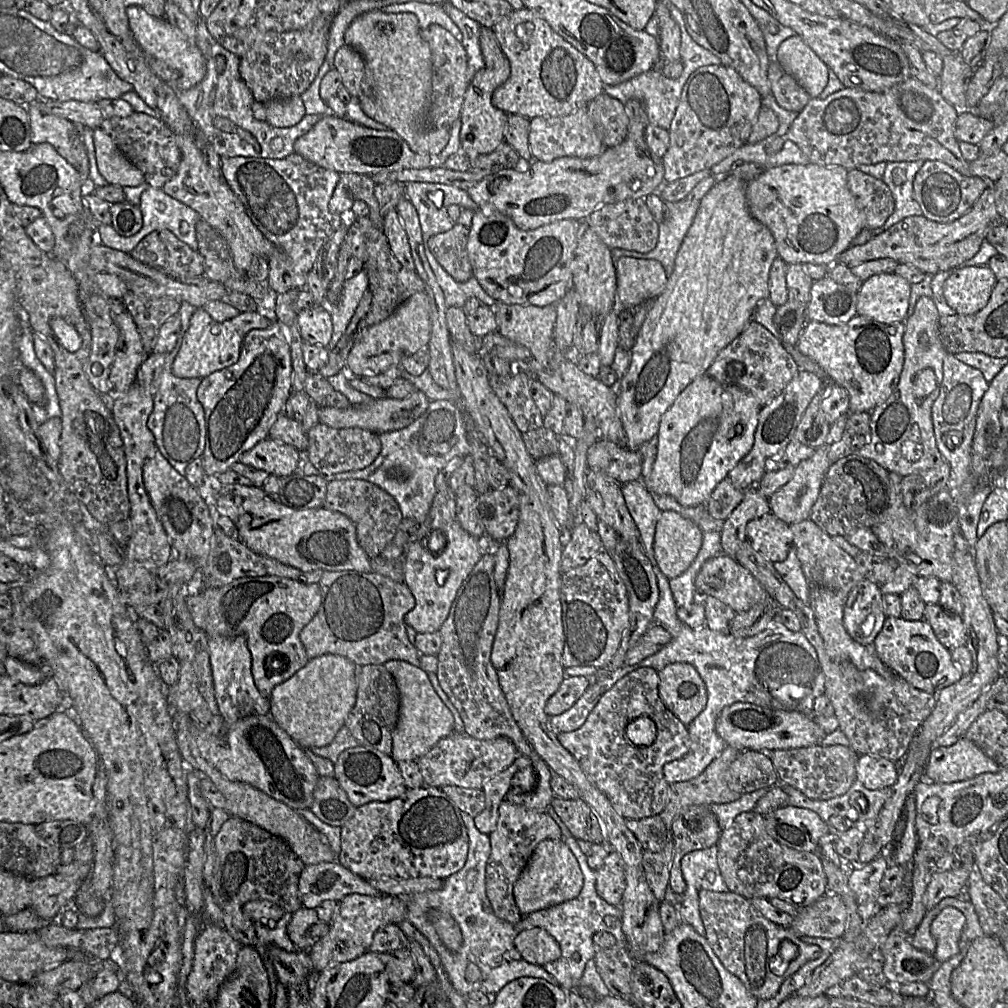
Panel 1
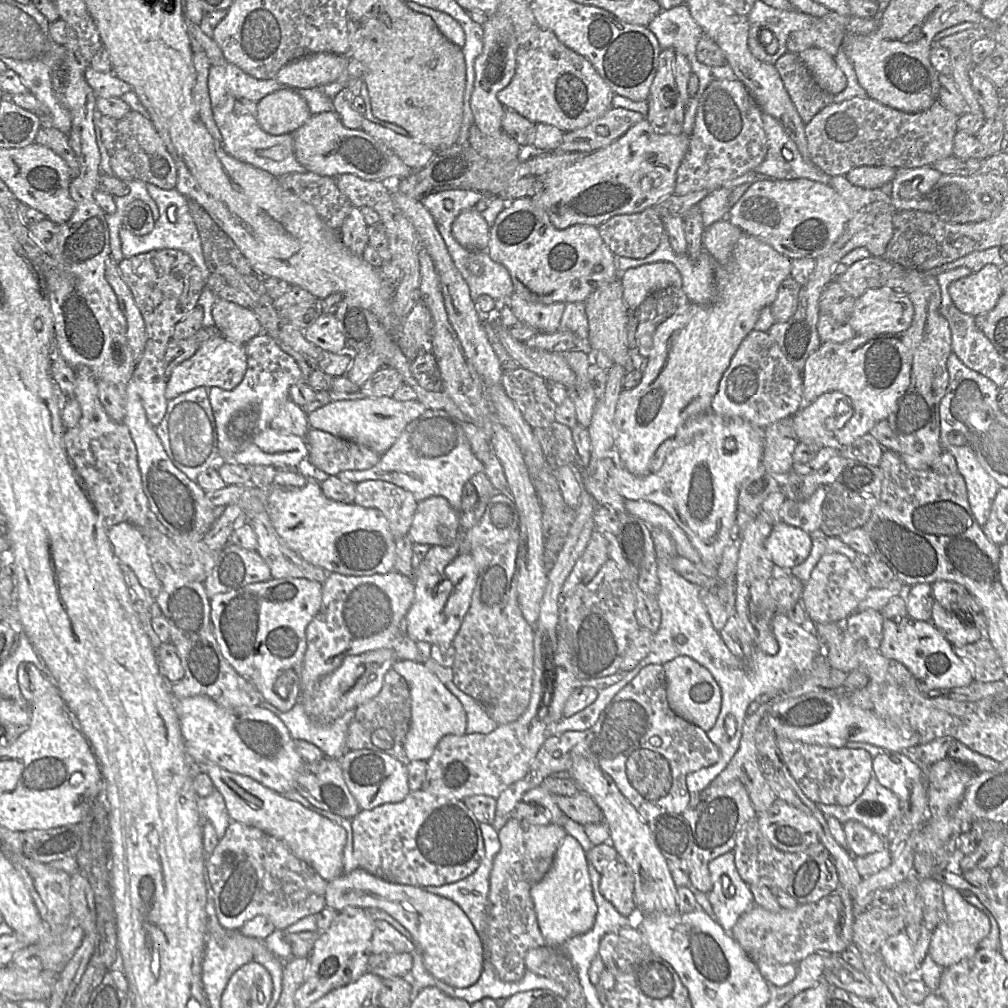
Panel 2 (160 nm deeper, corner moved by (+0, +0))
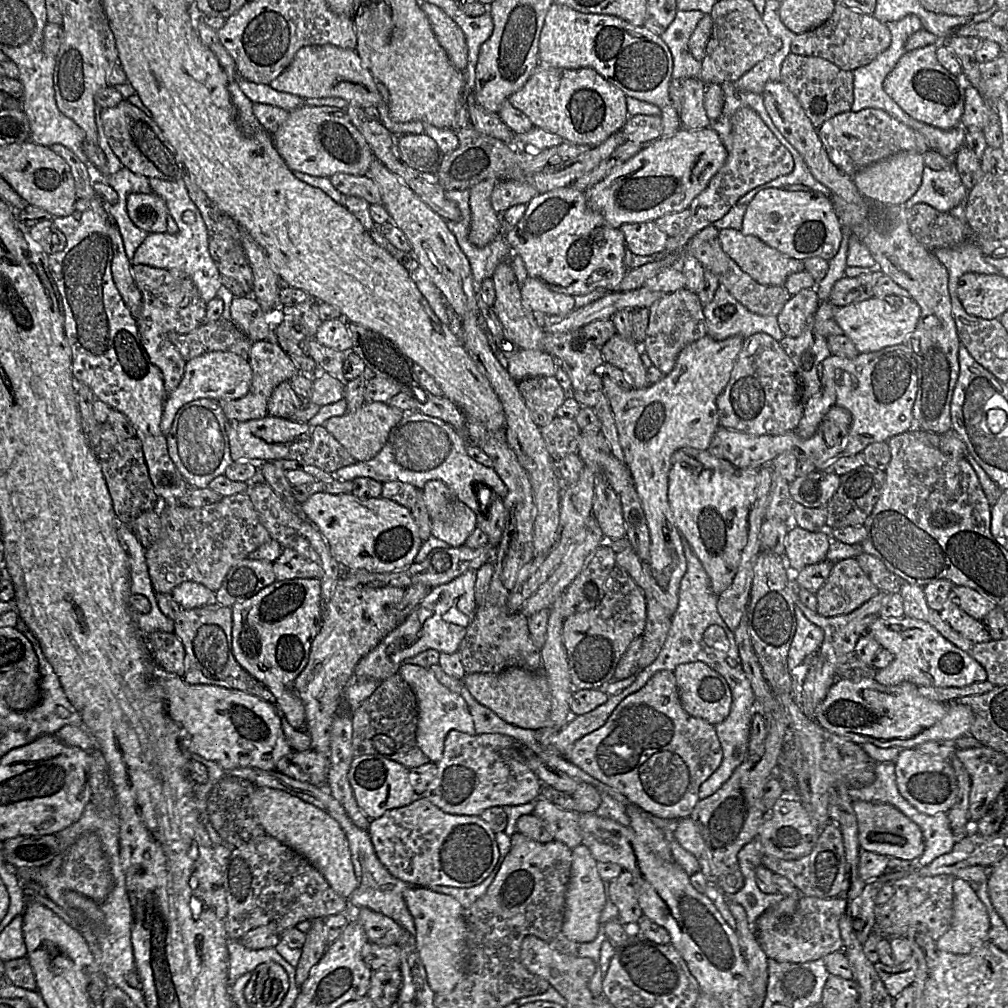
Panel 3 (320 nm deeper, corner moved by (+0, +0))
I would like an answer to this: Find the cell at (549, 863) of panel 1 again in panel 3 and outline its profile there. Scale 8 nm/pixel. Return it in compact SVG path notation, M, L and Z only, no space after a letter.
M582 843L572 849L571 877L566 894L562 928L565 936L577 944L592 942L599 932L600 917L605 906L605 900L605 884L599 875L597 861L590 850Z

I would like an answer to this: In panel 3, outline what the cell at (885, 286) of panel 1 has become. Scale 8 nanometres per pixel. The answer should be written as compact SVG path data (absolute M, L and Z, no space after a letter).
M890 295L885 298L871 297L861 302L838 307L834 317L844 334L853 342L857 351L867 353L905 343L915 330L920 314L920 306L910 296Z

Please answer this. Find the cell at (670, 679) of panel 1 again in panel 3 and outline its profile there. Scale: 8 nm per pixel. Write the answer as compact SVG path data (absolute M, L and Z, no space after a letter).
M700 661L680 664L673 673L681 705L689 715L701 718L714 726L728 717L732 704L732 693L721 674Z

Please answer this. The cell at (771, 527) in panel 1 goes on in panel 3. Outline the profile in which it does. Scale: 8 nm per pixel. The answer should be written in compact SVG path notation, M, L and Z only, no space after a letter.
M790 525L785 537L783 557L792 572L825 560L830 541L834 539L826 532L811 532L796 525Z

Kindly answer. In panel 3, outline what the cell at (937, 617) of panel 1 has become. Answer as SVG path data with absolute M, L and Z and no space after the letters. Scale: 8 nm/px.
M950 592L943 609L940 611L941 618L955 631L971 641L990 641L992 638L986 626L980 620L963 611L958 604L953 602L953 599L955 599L955 595Z

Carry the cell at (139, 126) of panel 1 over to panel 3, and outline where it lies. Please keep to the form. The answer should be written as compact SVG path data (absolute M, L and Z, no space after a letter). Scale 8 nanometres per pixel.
M123 99L117 106L102 110L101 120L109 146L125 168L147 178L165 181L183 179L182 157L164 136L157 123L142 110Z

